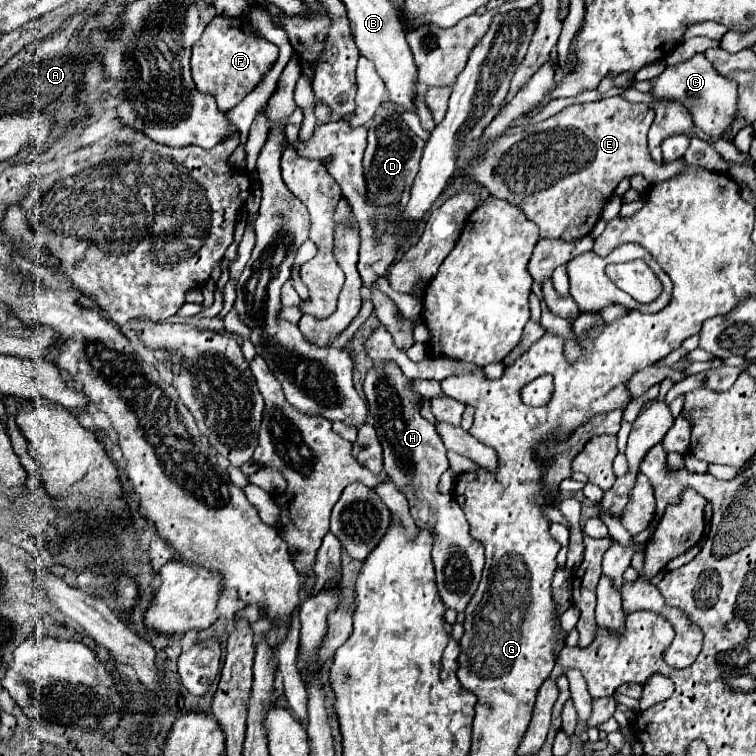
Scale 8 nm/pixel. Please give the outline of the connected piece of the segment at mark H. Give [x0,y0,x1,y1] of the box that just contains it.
[363,363,485,611]

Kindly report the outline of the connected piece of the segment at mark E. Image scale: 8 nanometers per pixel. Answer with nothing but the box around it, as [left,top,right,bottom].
[467,97,691,243]

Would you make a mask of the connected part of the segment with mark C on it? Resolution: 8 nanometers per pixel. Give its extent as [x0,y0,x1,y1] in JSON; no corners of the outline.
[649,53,737,135]

